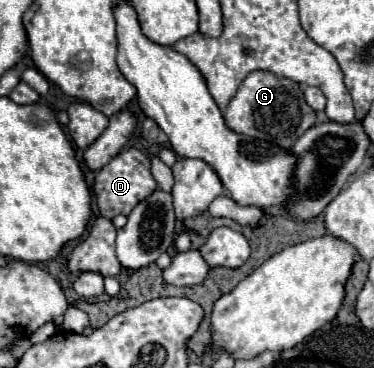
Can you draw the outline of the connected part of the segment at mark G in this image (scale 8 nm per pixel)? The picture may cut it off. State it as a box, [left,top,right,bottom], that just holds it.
[223,70,315,150]

